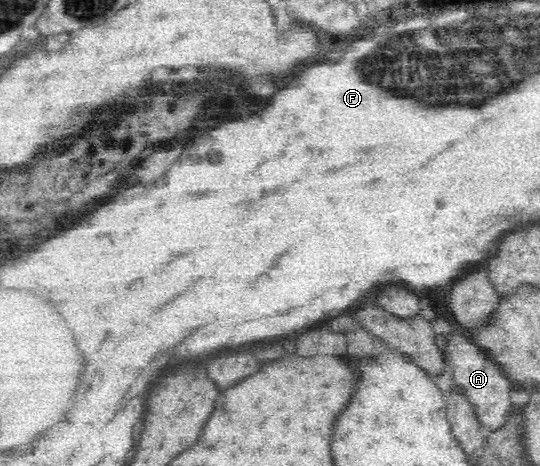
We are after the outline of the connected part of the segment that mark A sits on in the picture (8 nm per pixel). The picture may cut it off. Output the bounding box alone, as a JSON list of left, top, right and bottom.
[444,332,511,432]

